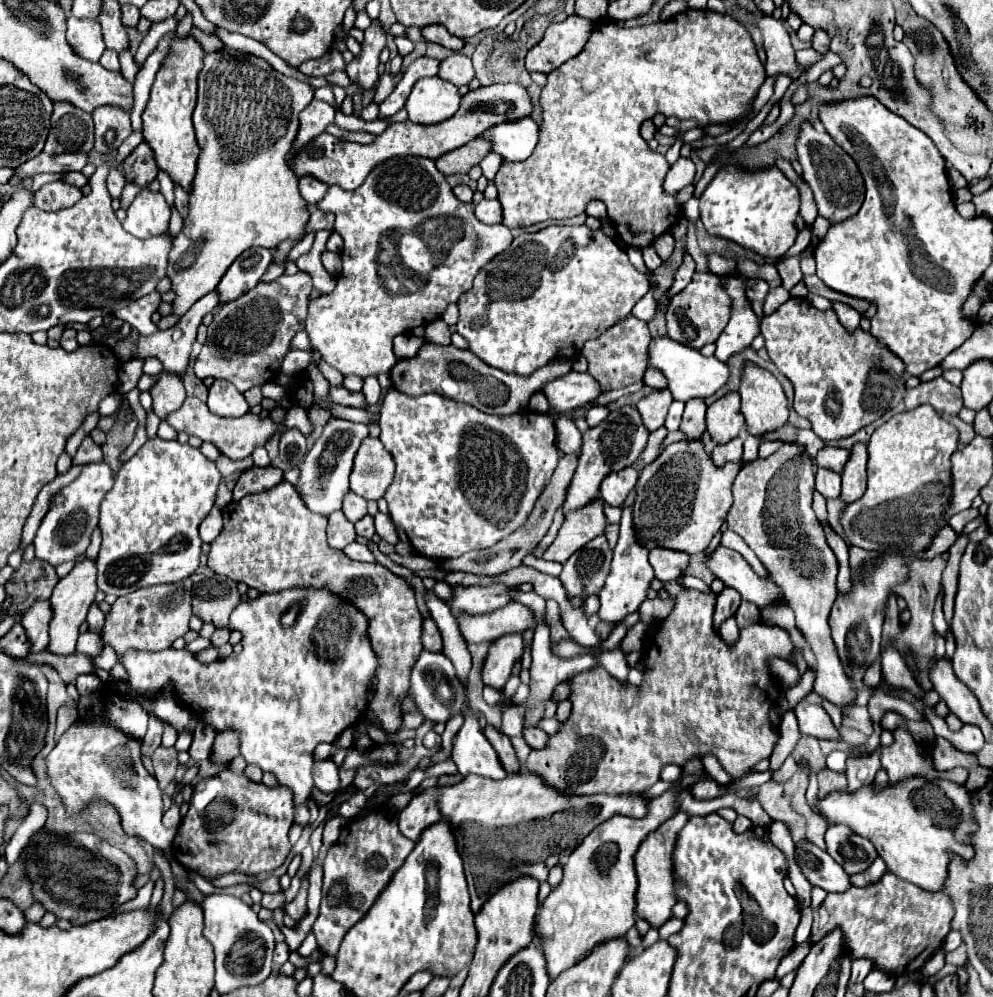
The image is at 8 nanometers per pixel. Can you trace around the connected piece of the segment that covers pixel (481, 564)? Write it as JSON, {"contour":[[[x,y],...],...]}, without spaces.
{"contour":[[[563,456],[549,486],[543,490],[541,498],[537,500],[537,506],[533,508],[533,516],[529,516],[529,522],[525,522],[525,526],[521,530],[517,530],[517,534],[511,534],[509,538],[501,540],[497,546],[489,548],[489,550],[479,550],[479,552],[469,552],[469,554],[463,554],[461,558],[455,558],[455,560],[445,560],[443,566],[449,568],[449,570],[463,570],[463,572],[473,572],[473,574],[479,574],[479,576],[493,576],[493,574],[501,574],[501,572],[507,572],[515,566],[521,564],[521,558],[529,552],[535,550],[535,546],[541,542],[541,538],[545,536],[545,532],[549,530],[551,522],[553,522],[553,514],[555,510],[565,502],[565,492],[567,492],[567,486],[573,478],[573,472],[577,468],[577,456]]]}

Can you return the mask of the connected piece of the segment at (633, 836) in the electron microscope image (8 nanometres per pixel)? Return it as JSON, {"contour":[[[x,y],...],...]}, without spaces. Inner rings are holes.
{"contour":[[[667,792],[659,798],[653,798],[653,806],[649,806],[649,814],[641,820],[615,814],[609,820],[605,820],[601,826],[597,826],[585,840],[571,852],[567,864],[563,866],[563,880],[549,892],[545,902],[541,904],[537,918],[535,918],[535,938],[539,938],[541,950],[547,960],[547,974],[551,980],[555,980],[563,970],[573,968],[579,964],[599,942],[625,936],[627,930],[635,924],[635,890],[637,890],[637,876],[633,870],[633,854],[637,852],[637,846],[649,834],[655,830],[661,822],[673,816],[677,810],[677,798],[673,792]]]}

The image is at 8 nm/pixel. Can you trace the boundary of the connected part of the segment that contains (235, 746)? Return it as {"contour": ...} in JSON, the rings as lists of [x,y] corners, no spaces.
{"contour":[[[233,728],[219,732],[211,752],[215,762],[231,762],[235,756],[239,756],[239,732]]]}

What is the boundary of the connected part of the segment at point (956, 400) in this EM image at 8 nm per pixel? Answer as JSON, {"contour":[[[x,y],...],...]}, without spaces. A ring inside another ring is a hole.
{"contour":[[[943,376],[931,382],[923,382],[917,388],[909,388],[905,394],[907,410],[913,410],[921,404],[931,404],[939,414],[957,416],[963,410],[961,388],[947,382]]]}

